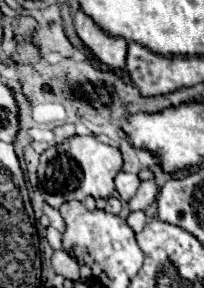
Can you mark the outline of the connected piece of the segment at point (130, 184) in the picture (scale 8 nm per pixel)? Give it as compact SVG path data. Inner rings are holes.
M120 171L120 173L116 173L114 183L116 183L116 191L118 191L120 199L122 199L122 201L128 201L128 199L134 197L134 193L136 193L136 189L138 189L138 185L140 185L140 179L138 179L134 173L124 173L124 171Z

